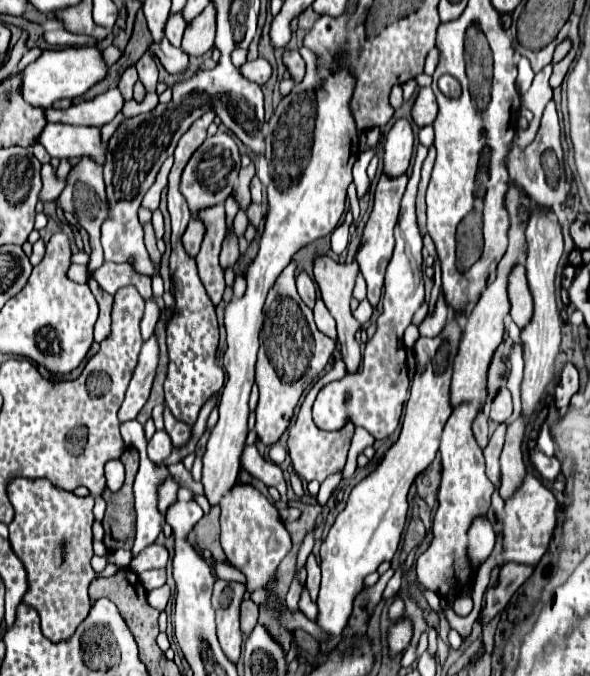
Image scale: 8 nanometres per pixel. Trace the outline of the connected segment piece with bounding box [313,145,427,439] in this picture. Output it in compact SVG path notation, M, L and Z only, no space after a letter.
M419 145L417 153L415 153L415 161L413 161L413 171L407 183L407 191L403 195L401 201L401 213L399 213L399 223L395 229L395 251L393 257L387 265L387 275L385 275L385 297L383 297L383 313L377 319L377 331L373 335L371 341L367 341L365 345L365 353L363 353L363 361L357 369L357 373L347 373L345 377L338 381L333 381L329 385L325 385L319 395L317 401L313 405L313 419L321 429L341 429L345 425L347 419L353 421L353 425L365 427L375 439L385 439L387 435L391 435L401 419L401 409L403 403L409 395L409 379L407 379L407 353L403 347L403 331L409 327L411 317L415 315L415 311L425 303L425 291L423 291L423 273L421 273L421 249L423 249L423 235L419 233L419 225L417 225L417 215L415 215L415 197L417 197L417 185L421 179L421 165L427 157L427 147Z

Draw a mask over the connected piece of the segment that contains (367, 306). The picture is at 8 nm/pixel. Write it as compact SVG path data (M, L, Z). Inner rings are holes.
M367 299L361 301L359 307L353 311L353 317L355 317L359 323L367 323L367 321L371 319L371 315L373 315L373 307L371 307L371 303L369 303Z

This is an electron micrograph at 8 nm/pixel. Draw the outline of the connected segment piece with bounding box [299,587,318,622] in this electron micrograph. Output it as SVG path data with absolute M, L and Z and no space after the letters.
M305 587L299 600L299 610L301 610L311 621L315 622L318 615L318 607L316 602L313 602Z

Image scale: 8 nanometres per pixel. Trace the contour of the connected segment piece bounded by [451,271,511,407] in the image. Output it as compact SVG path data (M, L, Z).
M499 271L495 283L491 283L479 297L477 305L473 307L471 315L467 317L467 325L463 329L463 339L459 345L459 353L453 363L453 381L451 381L451 405L459 405L461 401L475 401L481 403L487 395L487 385L485 385L485 373L489 367L489 361L503 341L505 333L505 317L509 315L511 303L507 295L507 277L509 271Z

